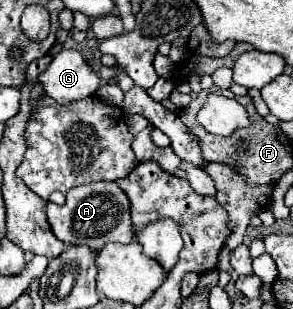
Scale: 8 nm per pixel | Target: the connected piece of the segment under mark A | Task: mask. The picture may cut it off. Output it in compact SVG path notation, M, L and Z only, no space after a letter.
M98 180L98 182L90 182L86 186L72 188L68 192L66 204L58 206L58 204L48 202L46 212L48 212L48 222L50 222L54 236L68 246L86 244L86 246L94 246L98 250L108 242L118 242L118 244L134 242L134 226L132 226L132 218L128 214L130 212L128 196L116 182Z

